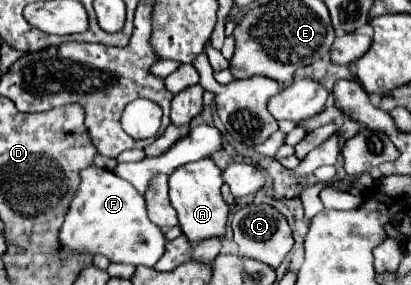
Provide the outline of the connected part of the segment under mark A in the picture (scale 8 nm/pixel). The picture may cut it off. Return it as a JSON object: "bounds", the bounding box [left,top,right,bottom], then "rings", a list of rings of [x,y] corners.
{"bounds":[169,158,229,242],"rings":[[[203,158],[191,164],[179,166],[169,176],[169,200],[171,200],[171,206],[177,210],[179,226],[189,240],[197,242],[197,240],[225,234],[229,206],[221,198],[221,186],[223,186],[221,170],[215,166],[211,158]]]}

